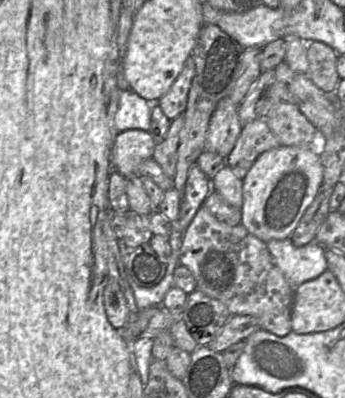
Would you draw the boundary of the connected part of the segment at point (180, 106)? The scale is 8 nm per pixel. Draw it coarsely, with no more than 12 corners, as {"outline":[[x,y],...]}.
{"outline":[[191,53],[157,105],[170,121],[183,115],[194,76]]}

